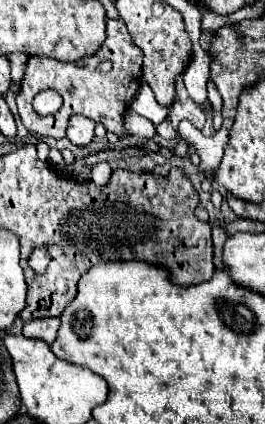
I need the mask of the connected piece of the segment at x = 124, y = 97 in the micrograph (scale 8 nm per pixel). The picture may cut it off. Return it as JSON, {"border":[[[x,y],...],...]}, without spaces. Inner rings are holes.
{"border":[[[109,19],[107,25],[109,25],[109,33],[107,33],[105,43],[101,45],[101,49],[95,55],[91,55],[87,59],[69,63],[69,61],[57,61],[57,59],[49,59],[49,57],[41,57],[41,55],[29,57],[25,77],[23,77],[21,89],[17,93],[17,107],[19,107],[19,117],[21,117],[23,125],[31,133],[37,133],[43,137],[55,137],[55,139],[65,137],[69,117],[73,113],[79,113],[79,115],[93,119],[95,123],[105,123],[105,127],[109,131],[117,133],[119,137],[127,137],[127,133],[123,129],[123,115],[129,109],[129,103],[141,85],[143,51],[133,43],[123,21]],[[103,61],[113,63],[113,69],[109,73],[99,71],[98,67]],[[79,75],[85,75],[83,81]],[[43,89],[53,89],[63,97],[63,107],[55,115],[43,117],[43,115],[37,115],[35,109],[31,107],[33,97]]]}

